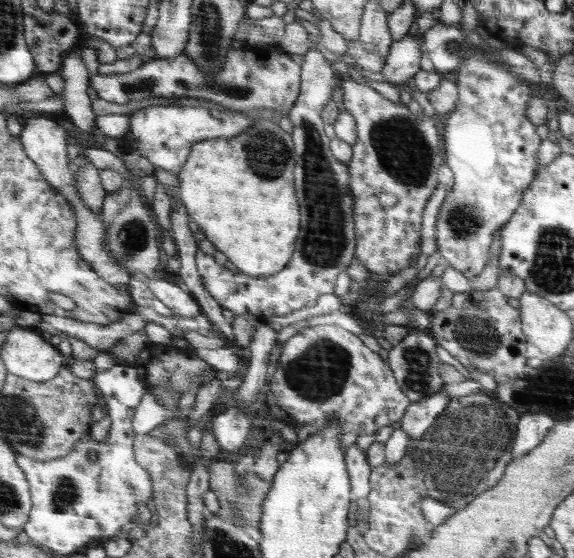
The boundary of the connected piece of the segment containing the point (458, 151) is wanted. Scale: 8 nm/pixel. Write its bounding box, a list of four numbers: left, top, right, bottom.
[436,53,544,280]

